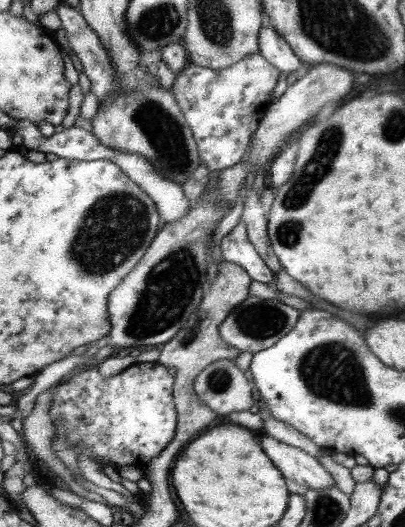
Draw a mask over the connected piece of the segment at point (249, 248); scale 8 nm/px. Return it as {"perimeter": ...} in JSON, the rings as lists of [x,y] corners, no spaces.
{"perimeter":[[[238,224],[222,238],[222,259],[241,265],[248,275],[260,283],[273,283],[275,273],[264,263],[256,248],[248,241],[246,224]]]}

